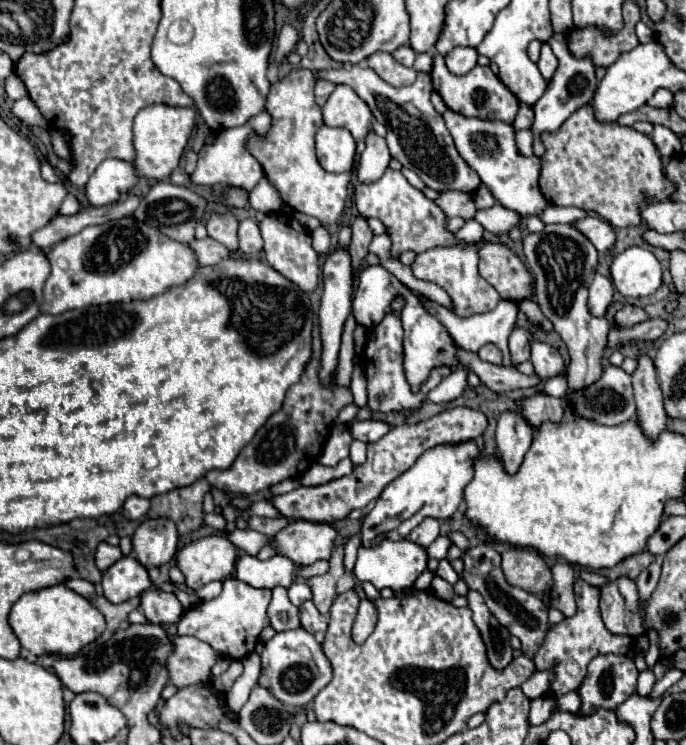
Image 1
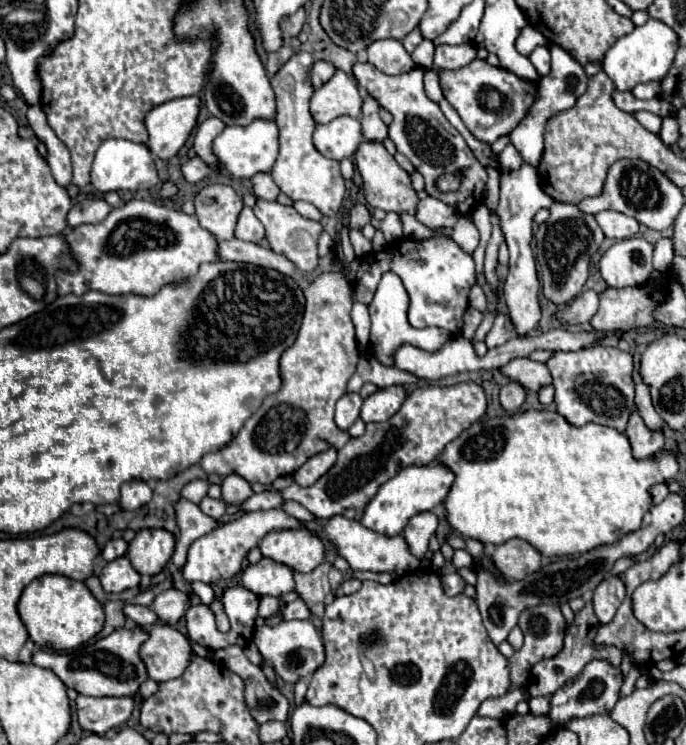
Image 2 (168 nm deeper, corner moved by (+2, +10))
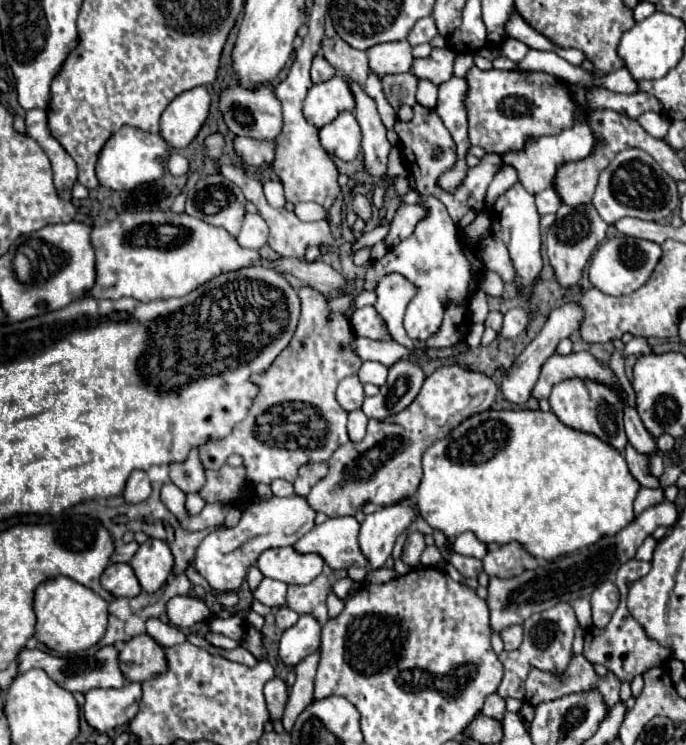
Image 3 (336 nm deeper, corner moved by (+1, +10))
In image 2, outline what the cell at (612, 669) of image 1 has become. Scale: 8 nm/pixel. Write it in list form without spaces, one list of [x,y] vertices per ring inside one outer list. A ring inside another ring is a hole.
[[[591,660],[587,666],[571,680],[571,684],[561,686],[551,700],[551,718],[555,722],[567,722],[567,718],[583,718],[591,714],[605,714],[611,712],[615,702],[619,700],[623,686],[623,672],[615,666],[611,666],[607,660]]]

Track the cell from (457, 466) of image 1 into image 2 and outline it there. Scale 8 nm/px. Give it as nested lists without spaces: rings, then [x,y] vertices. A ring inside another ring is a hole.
[[[435,462],[433,466],[411,464],[403,470],[399,470],[391,480],[387,480],[377,490],[377,494],[371,498],[371,502],[365,508],[361,524],[369,530],[379,532],[379,534],[397,536],[397,534],[403,532],[403,528],[405,528],[405,524],[409,522],[411,516],[415,516],[419,512],[425,512],[425,510],[433,510],[435,506],[443,504],[451,486],[453,486],[453,480],[455,480],[455,474],[441,462]]]

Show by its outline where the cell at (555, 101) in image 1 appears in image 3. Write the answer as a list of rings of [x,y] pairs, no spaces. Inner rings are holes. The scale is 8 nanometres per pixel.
[[[570,86],[570,90],[572,90],[572,94],[576,94],[576,102],[580,102],[580,114],[576,114],[576,126],[572,126],[572,130],[564,130],[562,134],[556,134],[556,136],[538,138],[536,142],[528,142],[528,146],[526,146],[522,152],[512,152],[512,154],[504,154],[504,156],[502,156],[506,164],[510,164],[510,166],[516,168],[520,184],[522,184],[530,194],[538,194],[538,192],[550,188],[550,186],[554,184],[556,170],[558,170],[562,164],[582,160],[582,158],[586,158],[586,156],[592,152],[594,136],[592,136],[590,126],[582,120],[582,116],[584,116],[584,92],[586,92],[586,90],[580,90],[580,86]]]

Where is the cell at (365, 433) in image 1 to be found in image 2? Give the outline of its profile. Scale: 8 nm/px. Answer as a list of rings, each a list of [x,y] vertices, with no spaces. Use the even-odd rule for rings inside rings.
[[[389,386],[389,388],[377,390],[369,398],[365,398],[363,408],[361,408],[361,420],[365,424],[385,422],[401,408],[405,398],[407,398],[407,394],[401,386]]]

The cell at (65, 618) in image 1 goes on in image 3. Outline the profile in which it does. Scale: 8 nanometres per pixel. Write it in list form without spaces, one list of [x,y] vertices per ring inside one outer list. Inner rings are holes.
[[[56,576],[42,582],[34,594],[36,610],[36,638],[44,646],[60,654],[76,654],[94,646],[106,632],[108,604],[90,588],[78,584],[72,578]]]

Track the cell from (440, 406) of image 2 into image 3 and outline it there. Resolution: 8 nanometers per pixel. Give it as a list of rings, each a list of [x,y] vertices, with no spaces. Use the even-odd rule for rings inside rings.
[[[460,364],[436,368],[428,376],[428,382],[424,382],[420,398],[404,410],[404,426],[372,418],[368,420],[368,432],[362,442],[348,442],[332,454],[328,460],[330,472],[308,496],[310,506],[328,516],[354,516],[368,502],[392,506],[400,500],[414,498],[422,478],[424,450],[466,418],[488,410],[496,400],[496,392],[498,386],[494,380],[482,372],[468,370]]]

